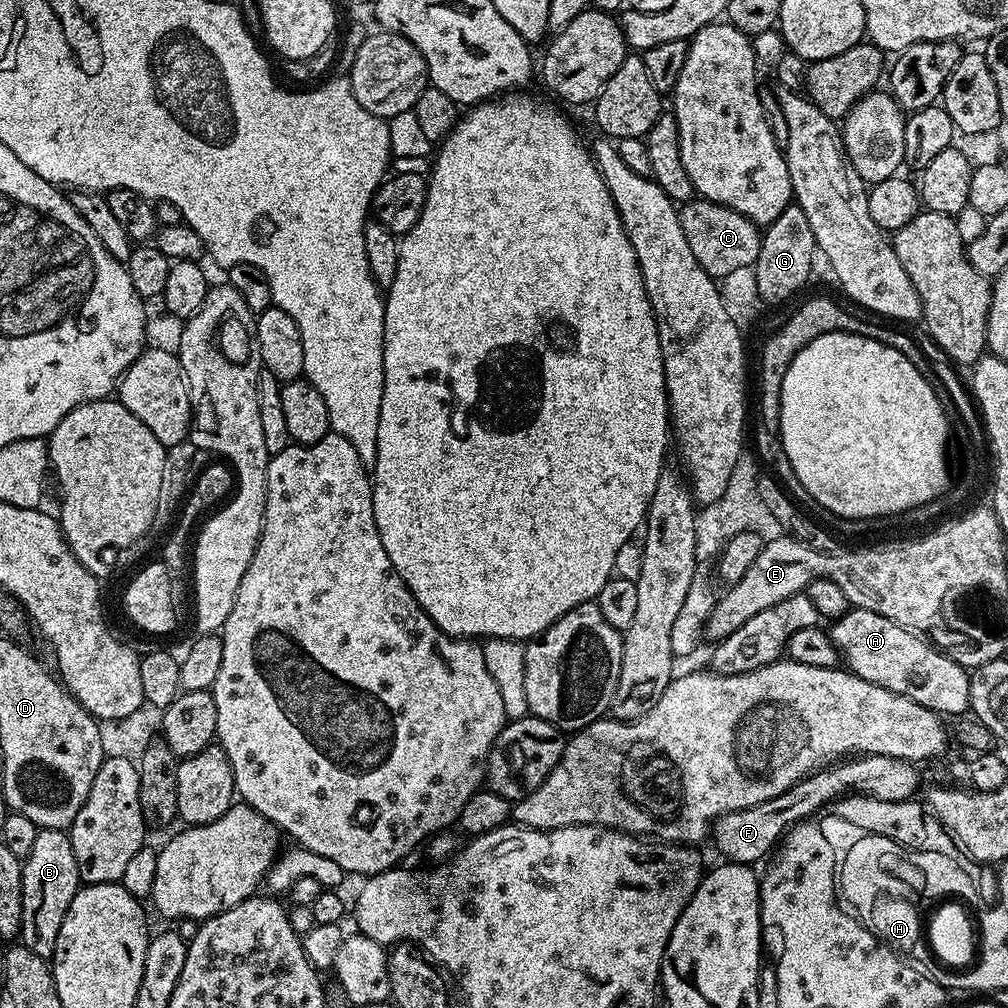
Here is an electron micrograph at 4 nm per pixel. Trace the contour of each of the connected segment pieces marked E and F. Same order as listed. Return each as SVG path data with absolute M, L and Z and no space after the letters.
M788 534L767 541L758 558L754 558L750 570L746 570L740 581L727 589L729 592L725 596L723 594L717 599L712 616L705 622L703 635L712 642L724 640L734 634L742 622L750 622L754 614L762 614L762 610L803 593L811 580L824 577L824 568L828 568L831 556L830 553L816 552Z
M863 754L857 755L855 759L848 758L843 762L833 763L802 778L797 784L790 786L790 790L778 794L778 798L770 798L770 802L758 802L758 806L722 814L711 825L711 843L716 843L716 848L724 855L721 857L725 861L759 865L759 860L764 855L767 857L781 843L788 829L802 820L815 817L821 810L827 809L843 797L855 794L878 798L882 802L913 799L920 788L920 772L916 768L919 767L911 760Z

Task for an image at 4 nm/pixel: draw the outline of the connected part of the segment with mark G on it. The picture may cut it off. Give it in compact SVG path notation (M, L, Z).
M795 202L788 205L772 224L763 229L755 270L758 294L761 301L788 300L812 276L812 259L817 259L818 249L810 221Z

